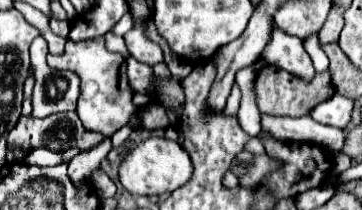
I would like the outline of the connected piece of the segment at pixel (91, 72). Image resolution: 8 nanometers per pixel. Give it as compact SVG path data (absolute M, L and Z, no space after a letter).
M92 38L82 42L66 42L66 52L62 56L48 53L46 62L54 70L72 70L82 80L82 94L78 100L78 116L86 130L100 132L104 136L112 136L124 124L130 122L132 114L138 110L132 102L132 88L126 78L126 58L116 52L108 52L104 46L104 38Z

